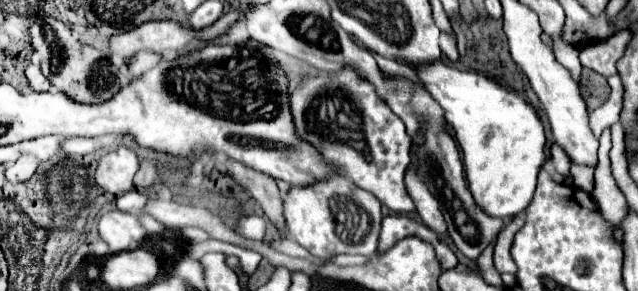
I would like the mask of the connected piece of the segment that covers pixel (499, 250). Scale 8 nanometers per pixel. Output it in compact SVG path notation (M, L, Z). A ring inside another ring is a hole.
M518 214L512 222L508 222L504 226L504 230L498 234L498 240L496 240L496 246L494 246L494 266L500 274L504 272L510 272L510 274L516 274L518 268L516 264L512 262L512 254L510 254L510 248L512 248L512 240L516 236L516 232L524 226L524 216Z

